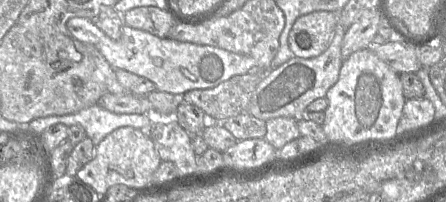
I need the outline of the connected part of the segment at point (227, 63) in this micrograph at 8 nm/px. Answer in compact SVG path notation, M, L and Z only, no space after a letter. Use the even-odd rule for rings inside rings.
M123 25L122 36L119 40L105 37L96 48L114 69L123 69L145 77L156 85L157 90L183 96L194 89L210 89L236 75L246 74L257 69L253 57L236 54L214 46L197 45L189 42L179 42L170 38L159 38L146 31Z

